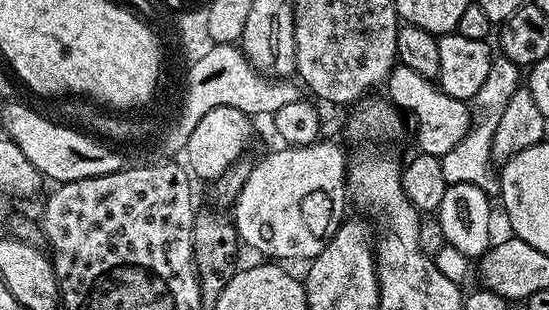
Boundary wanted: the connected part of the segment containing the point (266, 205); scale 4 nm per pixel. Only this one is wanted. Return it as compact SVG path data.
M320 139L305 147L279 147L276 153L255 161L252 174L245 179L245 187L241 187L239 198L233 202L233 224L244 246L255 248L264 258L278 259L283 263L295 260L310 262L311 258L321 255L343 224L347 197L349 201L347 153L337 142L327 140Z

